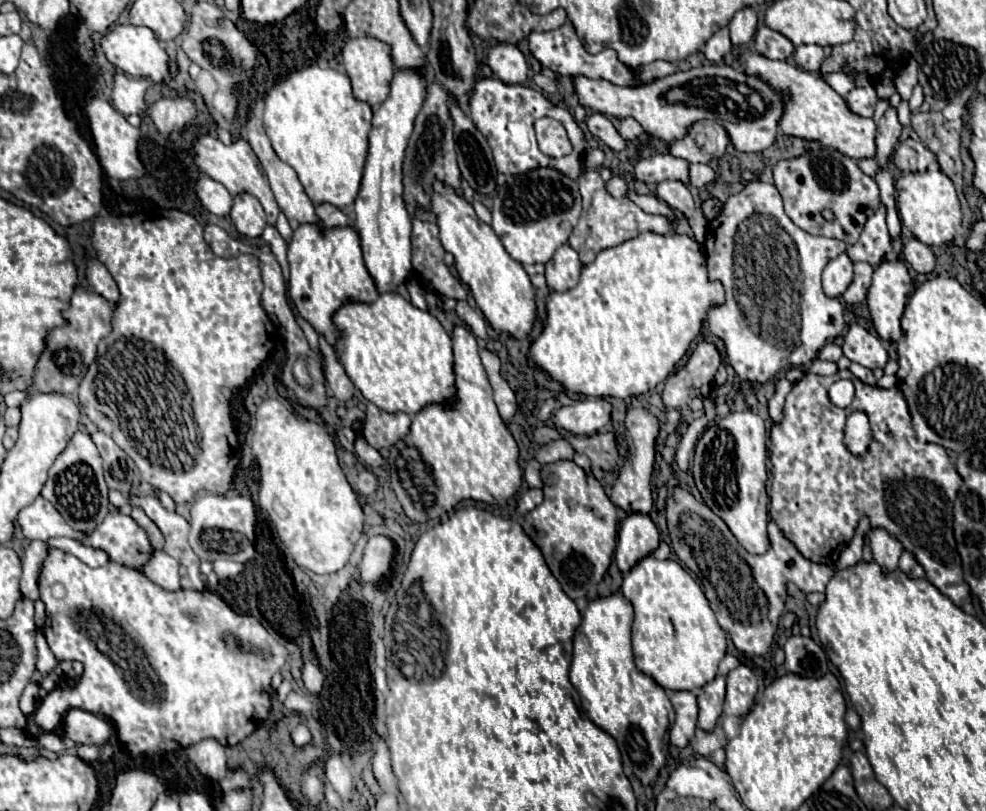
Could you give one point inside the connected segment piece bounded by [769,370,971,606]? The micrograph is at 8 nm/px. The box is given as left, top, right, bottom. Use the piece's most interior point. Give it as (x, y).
(819, 488)

